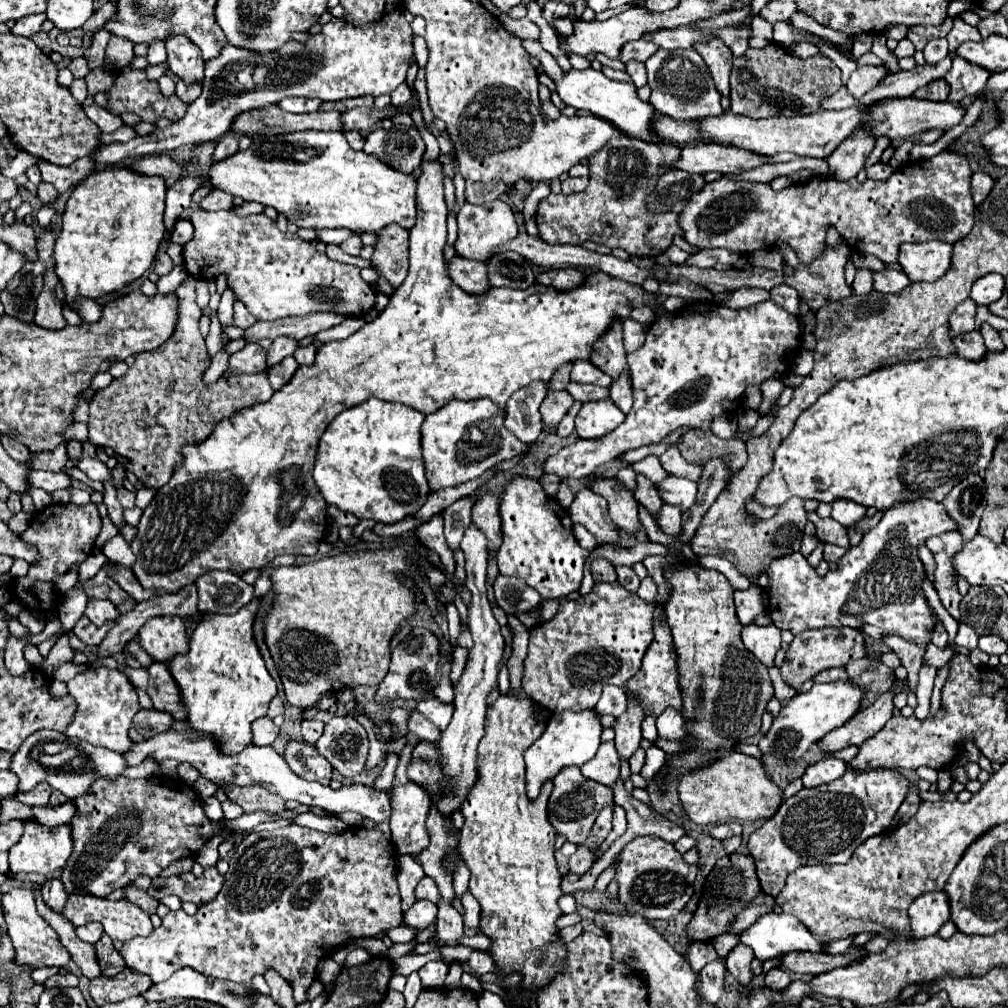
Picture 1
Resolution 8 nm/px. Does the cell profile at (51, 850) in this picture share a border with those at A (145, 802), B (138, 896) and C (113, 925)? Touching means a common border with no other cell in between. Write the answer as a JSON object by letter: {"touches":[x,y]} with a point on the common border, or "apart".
{"A":{"touches":[73,847]},"B":"apart","C":"apart"}

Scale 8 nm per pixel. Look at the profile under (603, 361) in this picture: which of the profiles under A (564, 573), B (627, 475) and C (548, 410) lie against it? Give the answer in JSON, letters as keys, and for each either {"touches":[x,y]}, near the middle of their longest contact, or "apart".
{"A":"apart","B":"apart","C":"apart"}

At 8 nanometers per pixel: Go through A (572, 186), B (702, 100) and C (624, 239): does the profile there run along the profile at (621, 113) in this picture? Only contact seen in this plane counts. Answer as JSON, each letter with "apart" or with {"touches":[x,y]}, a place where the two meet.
{"A":"apart","B":{"touches":[653,106]},"C":{"touches":[643,139]}}

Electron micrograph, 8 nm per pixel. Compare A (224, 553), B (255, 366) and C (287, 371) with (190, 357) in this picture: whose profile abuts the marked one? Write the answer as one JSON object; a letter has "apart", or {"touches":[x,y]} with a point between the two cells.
{"A":{"touches":[210,436]},"B":{"touches":[245,373]},"C":{"touches":[268,381]}}

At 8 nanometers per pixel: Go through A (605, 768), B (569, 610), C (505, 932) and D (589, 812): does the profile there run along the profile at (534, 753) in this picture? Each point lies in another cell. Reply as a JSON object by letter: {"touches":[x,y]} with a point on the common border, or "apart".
{"A":{"touches":[591,758]},"B":{"touches":[572,710]},"C":{"touches":[525,767]},"D":{"touches":[565,767]}}

